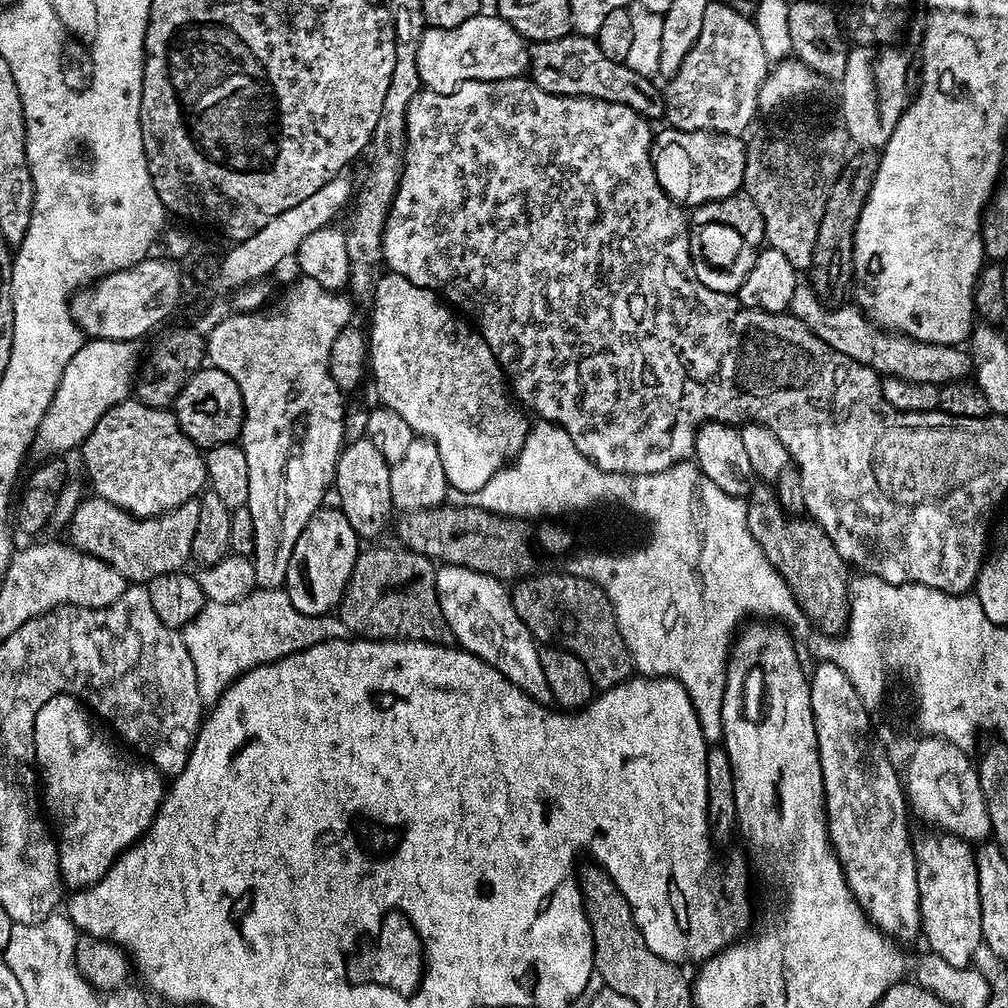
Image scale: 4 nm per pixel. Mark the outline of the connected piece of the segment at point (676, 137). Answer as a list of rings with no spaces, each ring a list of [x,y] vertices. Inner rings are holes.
[[[668,126],[664,130],[668,140],[664,140],[664,135],[657,131],[652,141],[652,168],[662,190],[673,202],[681,206],[695,206],[741,191],[746,166],[746,144],[741,137],[711,132],[685,132],[680,136],[680,129]],[[664,144],[672,144],[672,148],[668,148],[668,156],[664,156]]]

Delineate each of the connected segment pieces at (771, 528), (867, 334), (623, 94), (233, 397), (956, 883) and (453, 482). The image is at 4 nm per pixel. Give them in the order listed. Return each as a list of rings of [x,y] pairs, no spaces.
[[[757,483],[757,488],[746,496],[748,513],[746,522],[754,542],[758,542],[765,560],[778,570],[788,591],[794,594],[805,621],[817,624],[824,634],[836,634],[848,623],[850,603],[849,565],[838,554],[822,526],[811,518],[789,518],[779,499],[767,483]]]
[[[797,286],[790,312],[819,340],[826,341],[834,351],[846,354],[854,362],[874,369],[881,377],[897,376],[906,382],[943,386],[963,381],[967,372],[969,375],[970,356],[967,351],[959,352],[961,349],[951,344],[927,344],[921,340],[911,340],[909,336],[893,334],[879,324],[873,324],[859,308],[844,307],[836,306],[830,310],[829,305],[816,296],[812,287]]]
[[[569,33],[546,43],[533,43],[530,48],[530,79],[548,94],[584,96],[596,100],[618,102],[634,109],[648,120],[664,114],[664,97],[644,75],[627,63],[610,61],[593,37]]]
[[[201,366],[177,394],[174,415],[197,448],[207,450],[216,444],[230,444],[239,437],[244,423],[242,394],[230,374],[211,366]]]
[[[935,835],[924,836],[914,844],[922,940],[928,943],[927,951],[942,958],[942,962],[967,968],[973,963],[976,947],[979,949],[982,944],[976,857],[969,843],[959,836]]]
[[[389,271],[382,275],[377,282],[370,316],[372,316],[372,332],[370,330],[367,333],[368,359],[370,361],[371,379],[372,376],[376,379],[376,392],[380,395],[379,403],[398,414],[408,426],[413,428],[416,434],[436,443],[438,454],[444,463],[444,472],[448,476],[451,487],[466,492],[481,491],[482,486],[486,486],[486,482],[490,482],[490,478],[495,472],[499,472],[501,468],[509,462],[515,461],[516,457],[520,455],[522,446],[529,440],[528,430],[530,427],[530,420],[527,420],[529,417],[526,415],[525,409],[518,406],[517,401],[510,395],[510,388],[506,383],[504,372],[500,369],[500,363],[494,358],[490,346],[486,346],[486,342],[480,337],[479,331],[471,323],[461,319],[437,293],[430,291],[428,288],[414,286],[414,282],[402,278],[397,272]]]

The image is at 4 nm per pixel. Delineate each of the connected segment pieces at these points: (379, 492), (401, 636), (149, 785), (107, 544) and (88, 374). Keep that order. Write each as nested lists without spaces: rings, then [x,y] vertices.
[[[353,439],[345,443],[336,463],[334,496],[335,492],[340,499],[338,507],[350,522],[357,537],[376,536],[387,524],[389,527],[394,516],[390,494],[390,465],[369,439]]]
[[[403,546],[368,548],[354,562],[338,615],[349,633],[369,640],[421,640],[447,645],[452,631],[442,614],[436,593],[437,565]]]
[[[75,696],[50,698],[50,702],[38,710],[38,718],[34,722],[36,767],[42,785],[42,804],[44,800],[50,820],[52,815],[54,836],[60,849],[60,879],[67,887],[69,884],[72,890],[89,888],[106,875],[120,853],[148,831],[166,795],[165,777],[143,759],[140,759],[142,762],[127,756],[123,752],[125,749],[115,739],[112,741],[104,737],[103,731],[105,729],[93,719],[89,709]]]
[[[93,495],[92,500],[84,500],[72,509],[72,518],[66,525],[67,539],[74,548],[82,552],[96,556],[102,562],[106,562],[118,570],[128,582],[149,582],[169,573],[179,573],[184,563],[189,563],[192,555],[192,543],[194,542],[194,529],[198,526],[199,499],[193,498],[174,510],[164,512],[160,516],[145,516],[137,518],[129,512],[123,512],[118,506],[101,496]]]
[[[89,339],[87,342],[80,345],[78,351],[74,354],[74,358],[70,358],[70,362],[66,362],[66,370],[62,370],[62,378],[58,382],[58,386],[54,390],[54,398],[50,402],[50,406],[46,410],[46,414],[42,418],[42,422],[36,431],[36,437],[32,440],[31,451],[37,452],[40,456],[56,456],[59,452],[68,452],[79,449],[80,445],[84,443],[85,438],[94,430],[94,426],[98,426],[98,422],[102,418],[102,414],[106,414],[114,406],[118,406],[126,399],[129,399],[130,393],[134,388],[134,377],[138,372],[138,364],[136,368],[136,347],[137,345],[130,340],[93,340]]]

